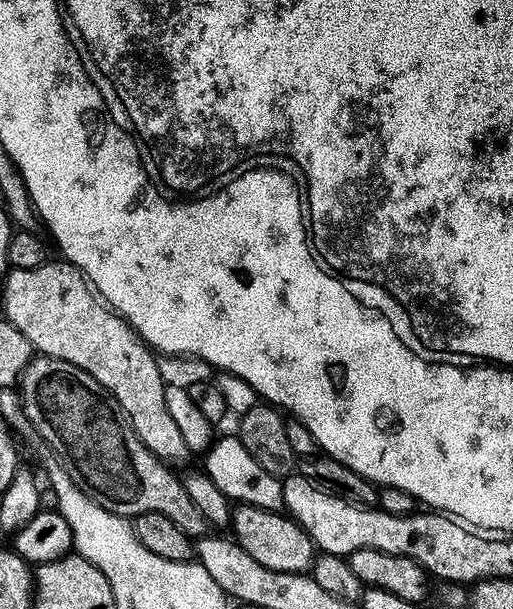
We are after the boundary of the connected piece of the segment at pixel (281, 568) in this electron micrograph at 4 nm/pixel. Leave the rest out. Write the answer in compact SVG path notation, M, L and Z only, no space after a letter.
M237 505L232 510L230 526L237 544L263 567L280 573L305 573L312 568L315 560L313 541L305 529L286 514L254 505Z

